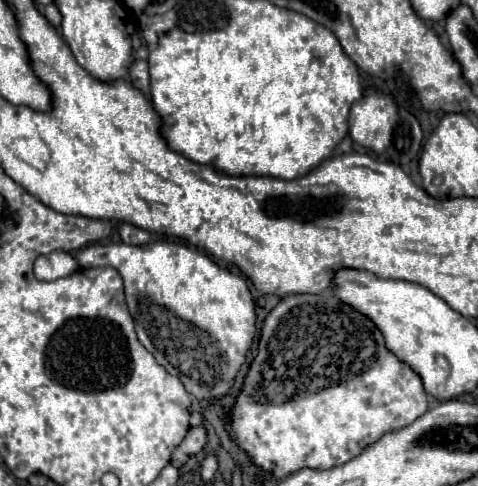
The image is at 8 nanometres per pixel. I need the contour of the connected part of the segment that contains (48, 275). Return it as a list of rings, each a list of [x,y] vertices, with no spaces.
[[[52,251],[48,255],[40,255],[34,263],[34,275],[40,281],[54,281],[58,277],[68,277],[76,269],[78,263],[66,251]]]

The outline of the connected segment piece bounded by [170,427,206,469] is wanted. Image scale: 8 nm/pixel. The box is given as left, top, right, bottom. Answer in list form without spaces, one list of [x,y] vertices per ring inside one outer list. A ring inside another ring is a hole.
[[[194,427],[194,429],[190,429],[190,431],[186,433],[184,441],[182,441],[182,443],[178,445],[178,449],[174,451],[170,463],[172,463],[176,469],[182,469],[184,463],[186,463],[192,455],[196,455],[196,453],[200,453],[200,451],[204,449],[204,441],[206,441],[206,431],[204,431],[204,427]]]

